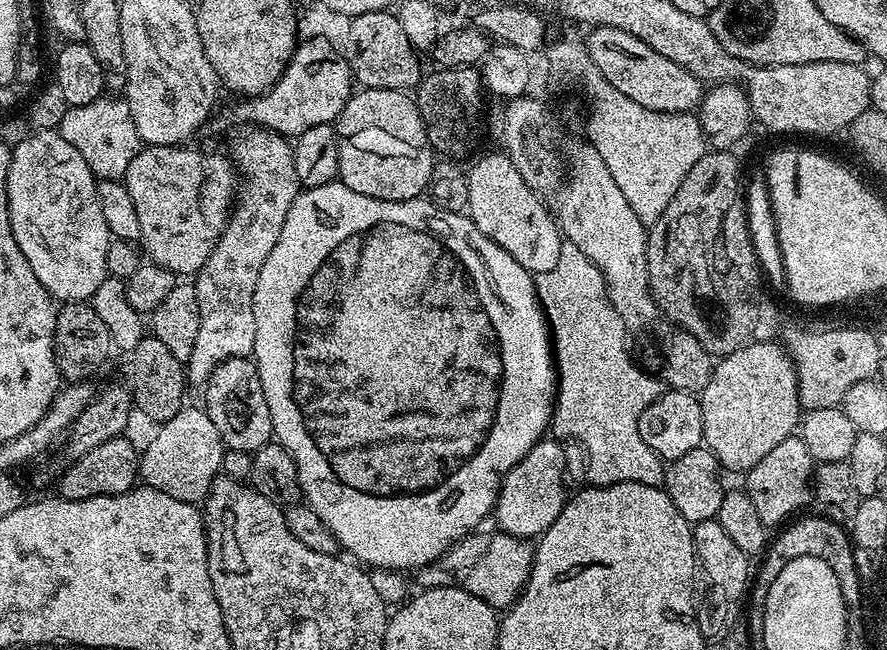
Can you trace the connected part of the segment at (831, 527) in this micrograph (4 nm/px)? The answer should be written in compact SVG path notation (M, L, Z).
M804 514L799 517L800 528L793 528L791 524L788 524L777 531L781 531L777 536L775 533L774 539L766 549L766 555L759 561L759 563L761 562L760 569L757 572L755 569L754 579L750 584L750 596L753 596L756 602L746 606L746 616L754 616L754 630L756 632L764 632L764 605L762 601L765 594L770 590L770 586L774 586L774 578L778 578L778 573L782 571L782 566L786 566L786 562L790 562L799 556L821 556L828 563L830 570L834 570L834 574L838 574L838 582L844 591L844 604L849 609L862 602L860 572L856 569L855 554L857 555L857 553L854 551L849 533L845 529L843 532L840 529L843 527L837 521L830 520L823 514L807 515Z

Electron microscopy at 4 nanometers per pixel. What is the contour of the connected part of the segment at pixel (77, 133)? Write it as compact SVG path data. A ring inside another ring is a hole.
M101 98L82 106L69 106L58 127L59 134L86 158L93 176L100 180L118 180L126 174L126 166L140 153L142 141L134 126L127 99Z

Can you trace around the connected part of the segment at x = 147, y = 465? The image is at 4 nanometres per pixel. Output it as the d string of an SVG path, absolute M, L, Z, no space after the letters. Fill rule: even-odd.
M186 406L172 419L161 423L161 428L140 454L139 475L150 488L162 490L178 501L201 503L219 476L226 445L218 428L201 407Z

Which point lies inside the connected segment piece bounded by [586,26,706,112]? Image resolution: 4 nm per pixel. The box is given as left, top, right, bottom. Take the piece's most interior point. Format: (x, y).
(645, 76)

